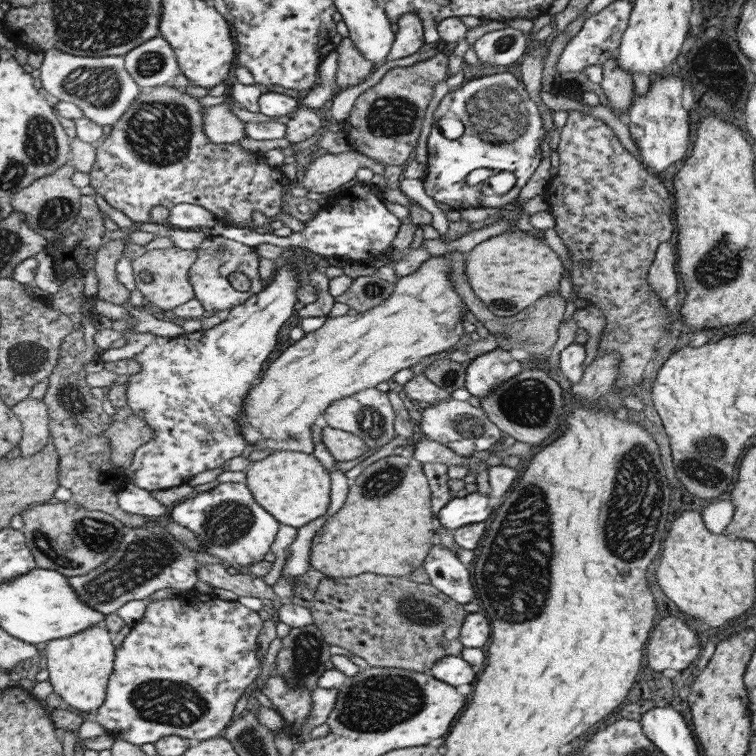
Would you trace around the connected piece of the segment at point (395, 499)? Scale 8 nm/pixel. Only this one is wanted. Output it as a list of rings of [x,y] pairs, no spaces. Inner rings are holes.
[[[391,454],[366,465],[349,483],[341,508],[313,535],[310,568],[333,578],[364,572],[407,578],[436,541],[437,521],[431,512],[429,486],[421,465],[406,454]]]

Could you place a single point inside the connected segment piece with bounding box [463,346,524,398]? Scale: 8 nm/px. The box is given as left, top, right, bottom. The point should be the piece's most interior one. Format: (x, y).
(482, 373)

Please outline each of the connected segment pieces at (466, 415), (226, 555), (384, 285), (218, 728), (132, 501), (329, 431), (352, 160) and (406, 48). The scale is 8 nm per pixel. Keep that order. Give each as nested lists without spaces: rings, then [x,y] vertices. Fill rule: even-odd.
[[[449,399],[447,402],[434,402],[423,405],[419,423],[425,437],[442,444],[456,455],[469,457],[477,450],[492,450],[499,440],[501,431],[486,417],[486,414],[467,401]]]
[[[244,483],[219,484],[211,490],[194,493],[187,498],[181,499],[171,506],[168,522],[188,528],[193,536],[200,542],[200,550],[217,557],[223,566],[234,566],[239,571],[247,568],[250,564],[264,560],[265,554],[269,552],[269,546],[275,538],[279,523],[264,508],[261,508],[247,489]]]
[[[376,275],[359,276],[349,288],[336,296],[327,317],[341,316],[345,313],[365,312],[387,298],[393,292],[394,284],[381,280]]]
[[[182,593],[179,596],[150,601],[146,603],[143,614],[138,621],[129,625],[128,635],[125,636],[119,647],[114,649],[114,661],[108,678],[103,704],[95,710],[92,720],[101,725],[105,732],[113,735],[115,739],[125,740],[125,742],[137,747],[146,743],[154,744],[162,736],[180,736],[181,738],[190,739],[192,742],[220,736],[230,723],[235,703],[260,673],[260,666],[255,658],[255,649],[257,648],[257,635],[262,627],[261,619],[259,619],[254,610],[249,610],[246,607],[243,600],[221,600],[209,593],[198,596]]]
[[[130,483],[123,484],[123,488],[116,494],[116,502],[123,512],[155,518],[167,514],[167,506],[159,504],[149,496],[145,490],[137,488]]]
[[[321,423],[320,439],[335,461],[353,460],[366,451],[366,446],[360,438],[350,432],[331,428],[327,424]]]
[[[355,150],[339,154],[325,153],[313,159],[303,172],[301,185],[309,192],[329,192],[354,177],[356,170],[369,168],[382,174],[384,165]]]
[[[415,13],[402,14],[397,20],[394,41],[384,60],[397,60],[415,54],[424,44],[421,19]]]

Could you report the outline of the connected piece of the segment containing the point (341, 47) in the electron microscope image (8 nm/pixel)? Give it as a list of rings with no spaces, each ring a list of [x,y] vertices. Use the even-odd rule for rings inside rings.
[[[343,37],[332,51],[336,52],[335,82],[342,89],[364,81],[375,67],[353,46],[349,37]]]

